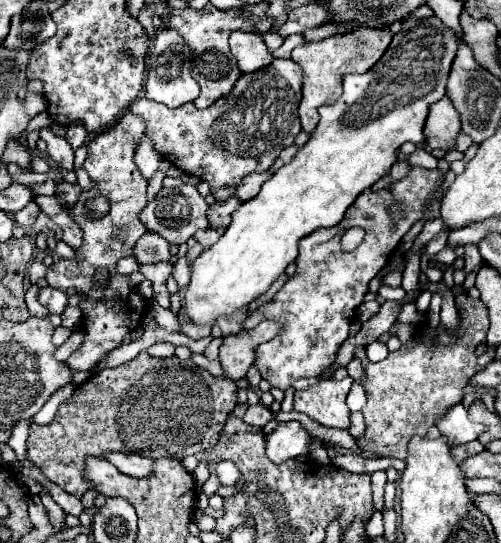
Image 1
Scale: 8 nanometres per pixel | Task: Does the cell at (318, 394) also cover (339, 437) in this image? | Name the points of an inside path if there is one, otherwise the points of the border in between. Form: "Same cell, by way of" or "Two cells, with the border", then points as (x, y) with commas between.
Two cells, with the border (293, 409), (296, 412), (306, 414), (306, 416), (309, 416), (312, 420), (326, 428), (348, 430)

